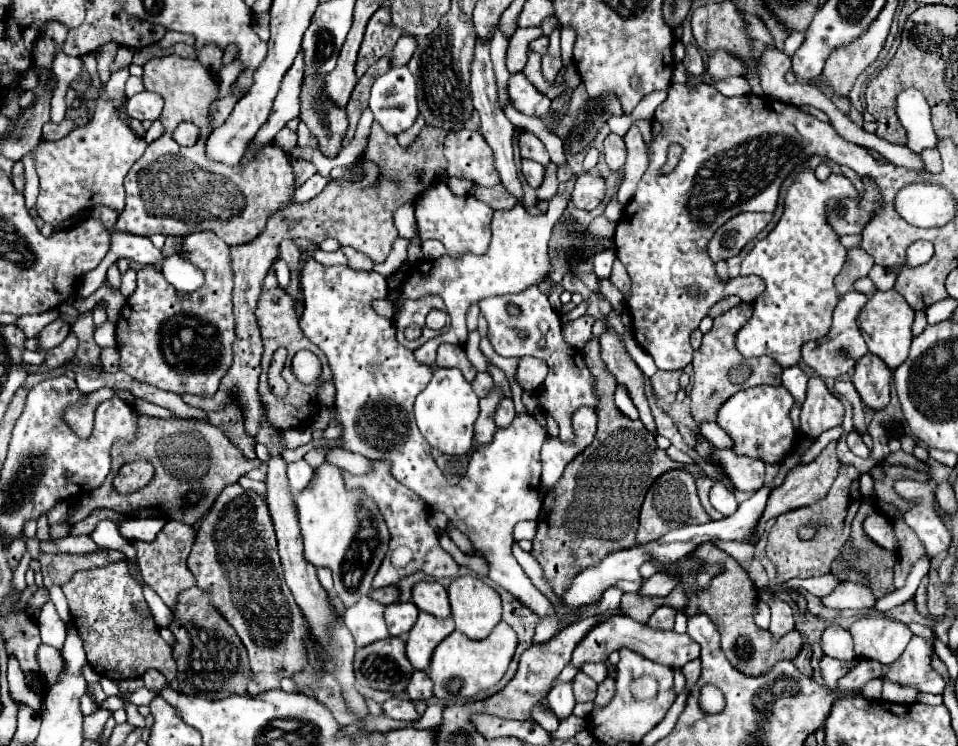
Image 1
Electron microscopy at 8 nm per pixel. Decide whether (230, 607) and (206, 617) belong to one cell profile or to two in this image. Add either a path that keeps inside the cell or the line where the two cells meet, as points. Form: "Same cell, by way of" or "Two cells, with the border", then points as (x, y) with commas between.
Two cells, with the border (210, 595), (211, 605), (214, 606), (214, 609), (217, 609), (217, 612), (221, 613), (221, 616), (229, 623), (229, 626), (233, 628)

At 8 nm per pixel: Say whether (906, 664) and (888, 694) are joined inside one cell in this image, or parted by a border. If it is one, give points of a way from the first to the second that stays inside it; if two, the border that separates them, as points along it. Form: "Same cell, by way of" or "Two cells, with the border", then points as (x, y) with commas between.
Two cells, with the border (884, 681), (894, 682), (894, 684), (901, 684), (901, 686), (913, 686), (915, 690), (918, 690), (920, 692)

